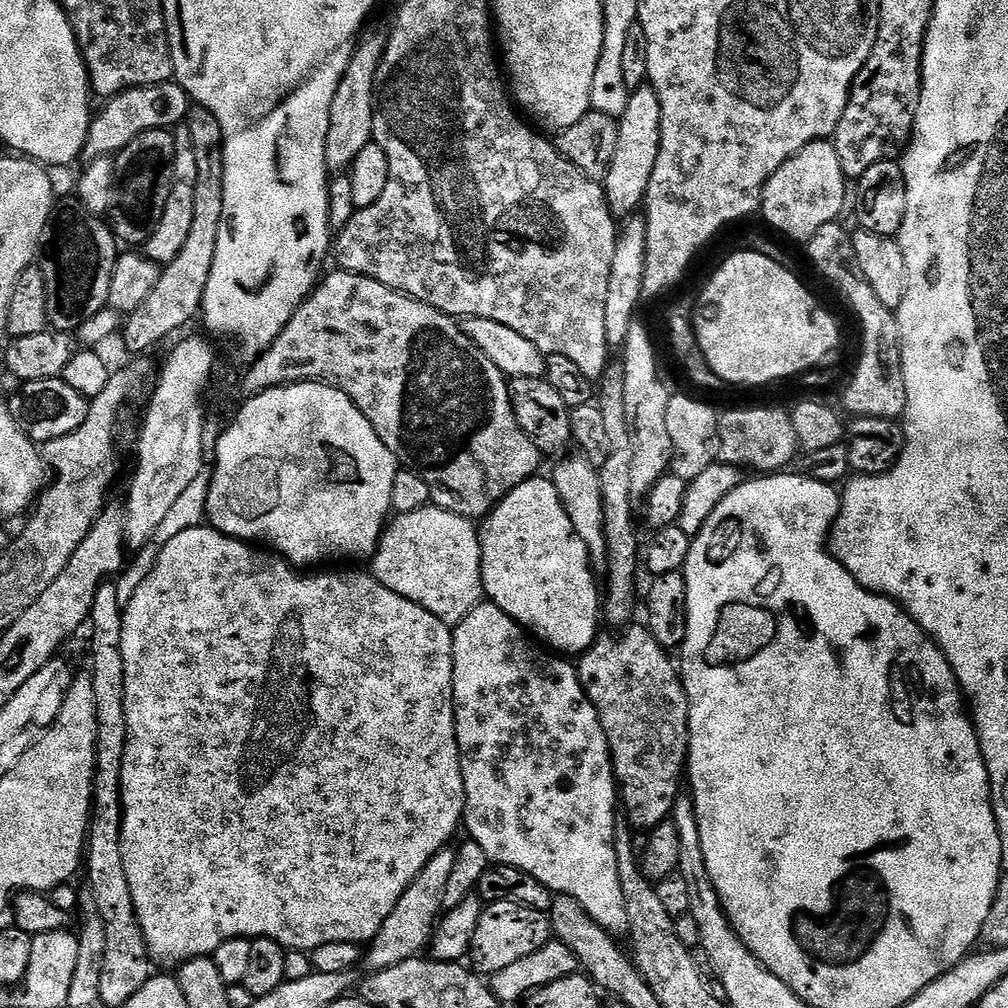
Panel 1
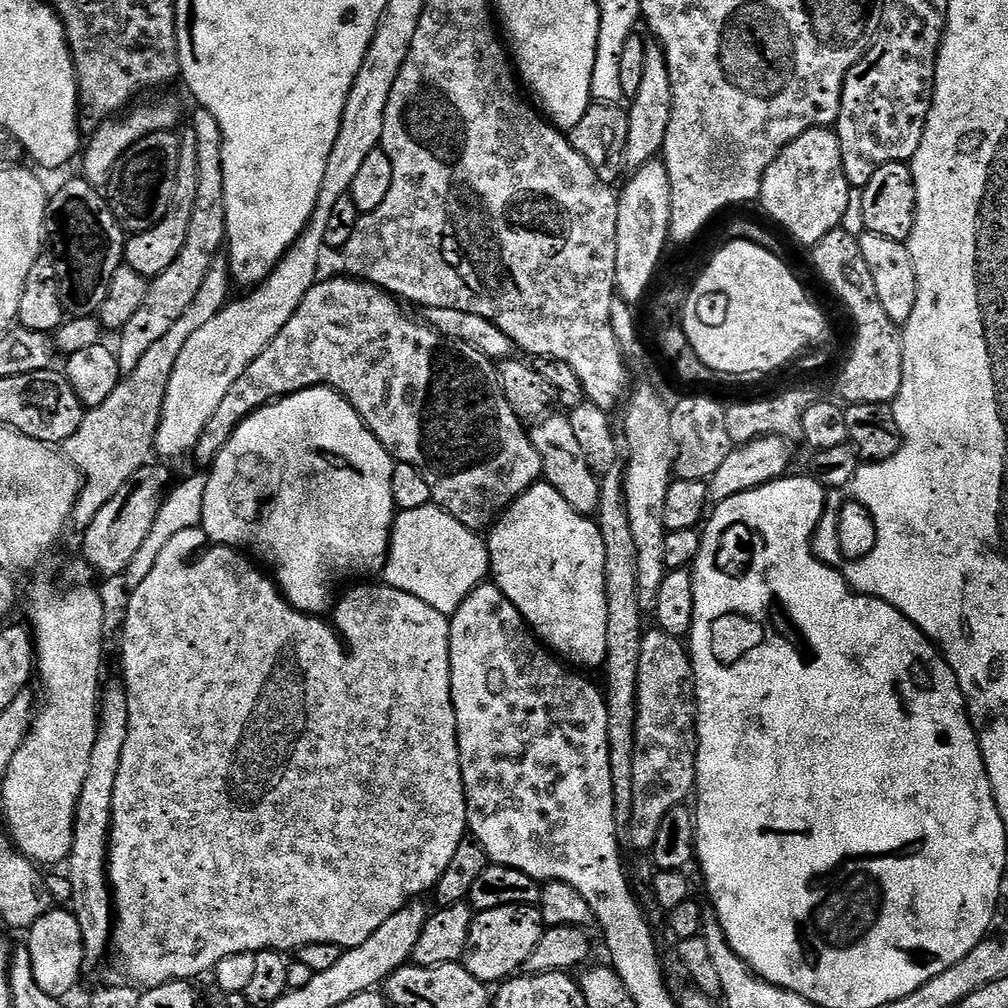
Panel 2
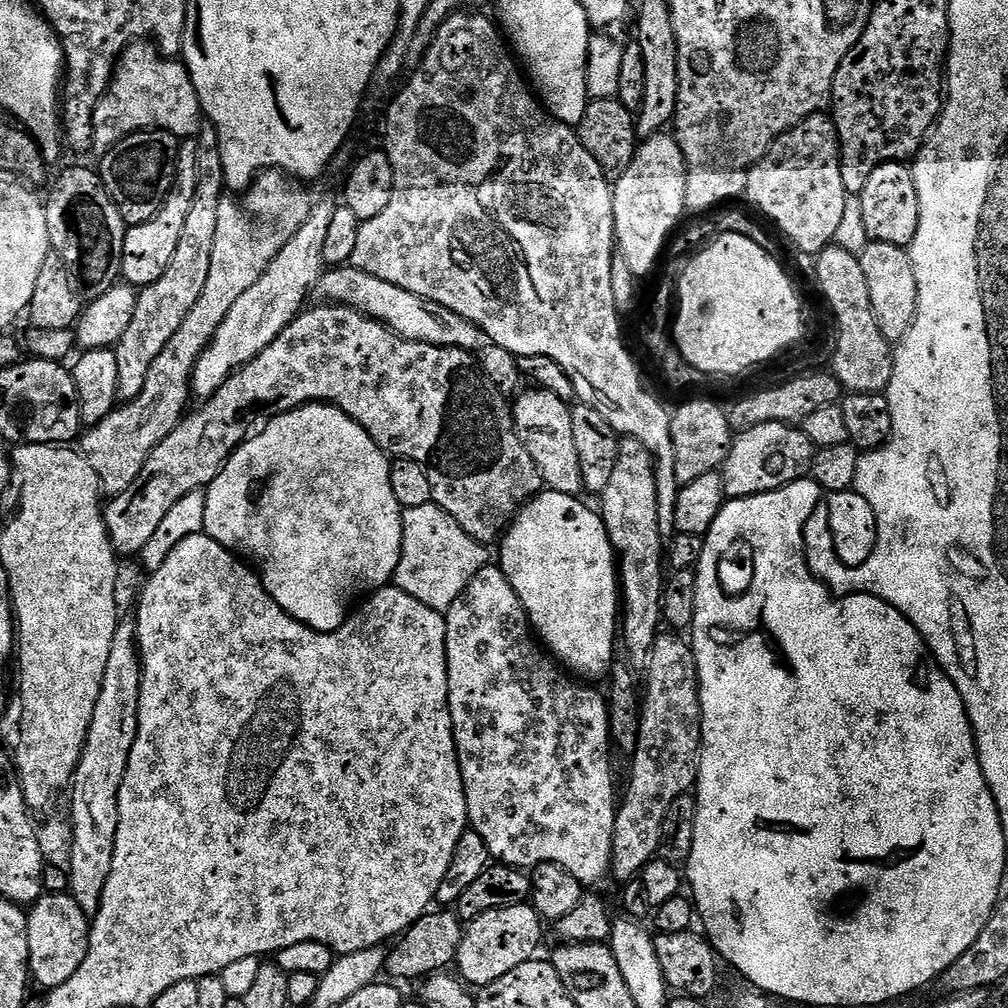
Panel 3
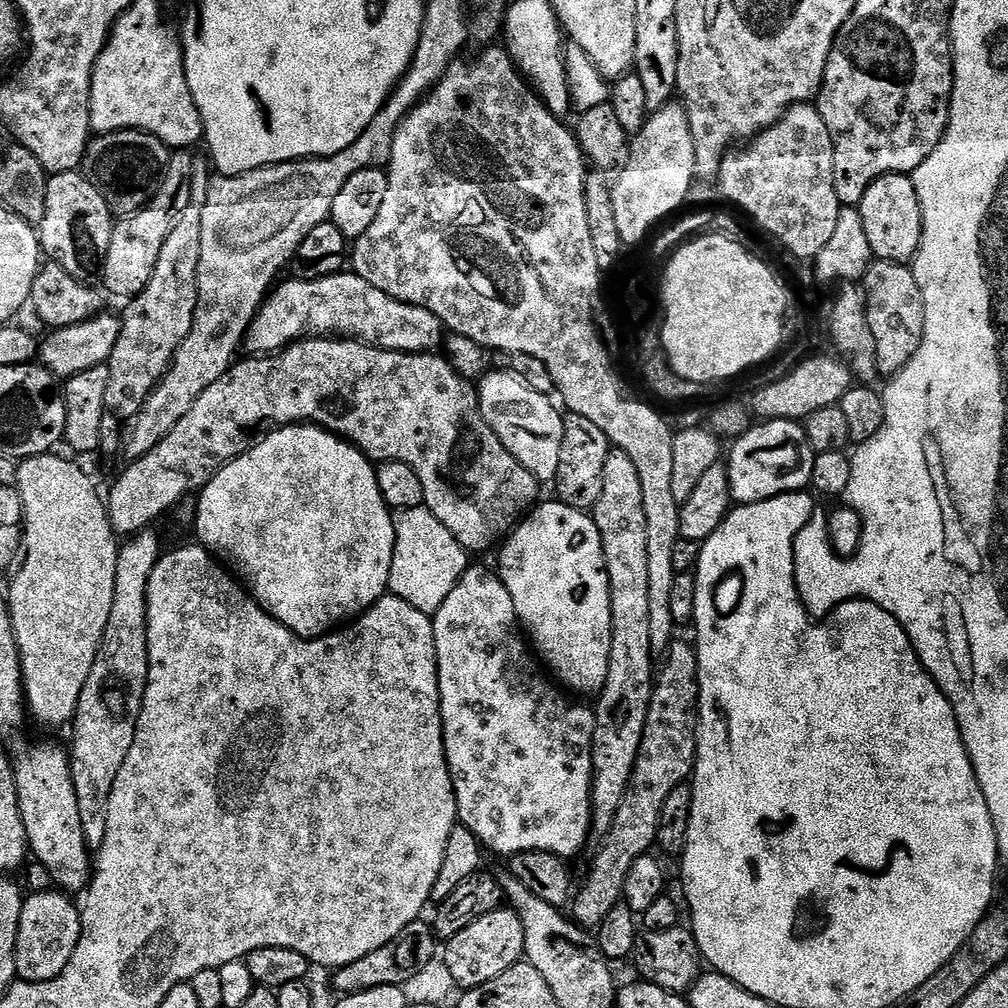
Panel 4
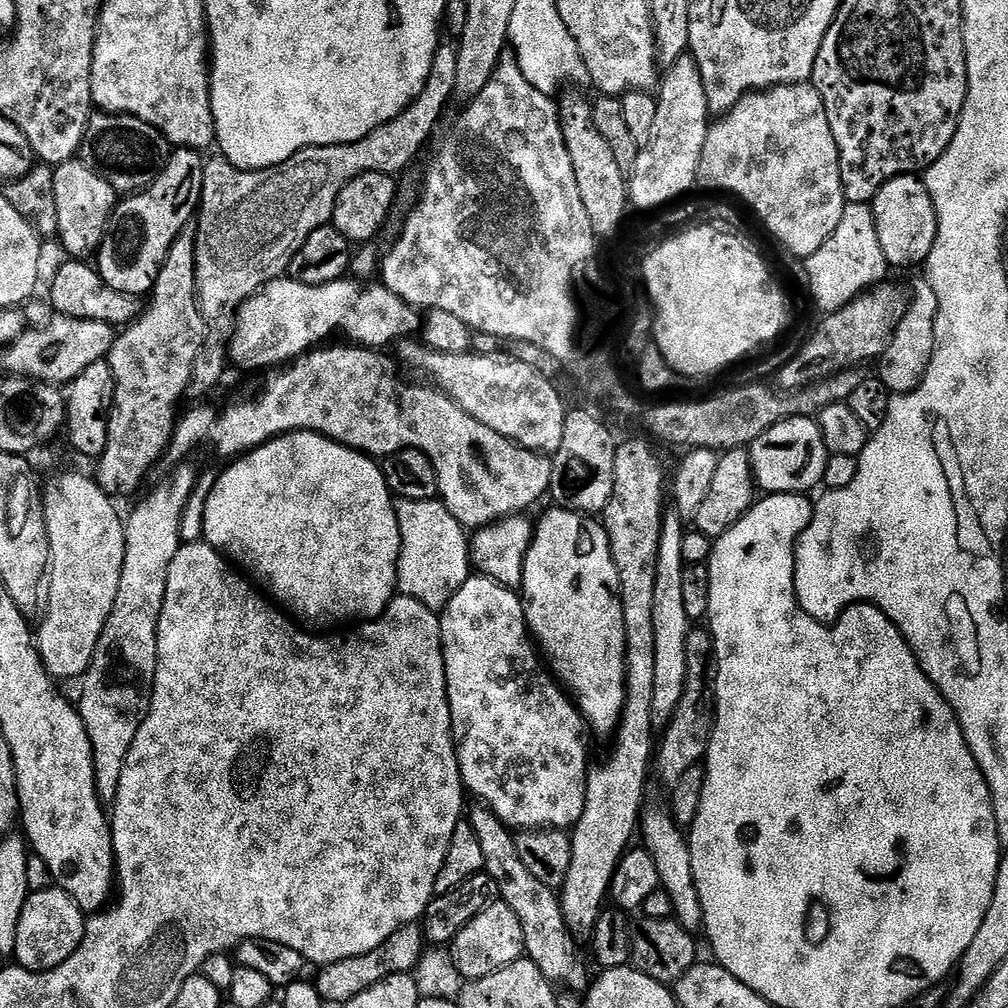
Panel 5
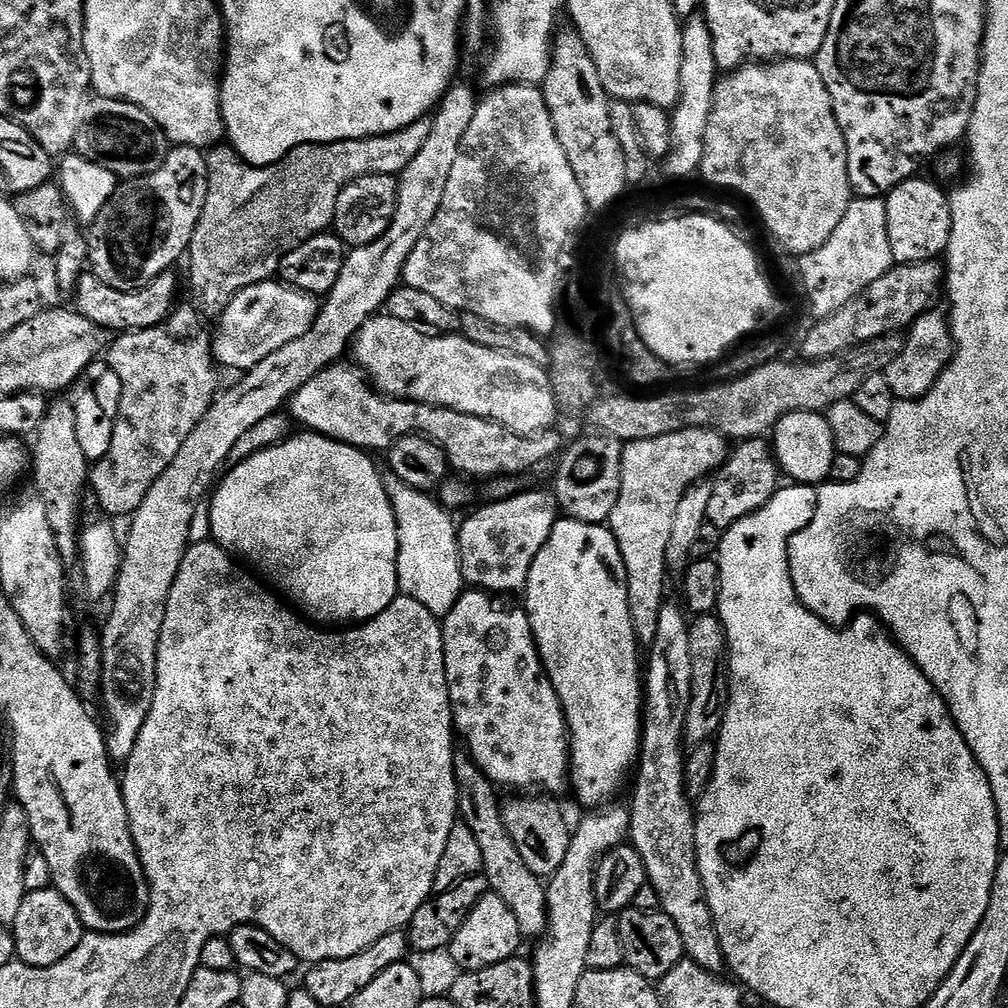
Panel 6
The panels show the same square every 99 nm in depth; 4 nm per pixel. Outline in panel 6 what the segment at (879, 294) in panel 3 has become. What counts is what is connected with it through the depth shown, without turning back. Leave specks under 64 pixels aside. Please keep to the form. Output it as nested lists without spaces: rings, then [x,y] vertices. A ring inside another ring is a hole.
[[[933,306],[923,312],[907,329],[904,348],[888,367],[886,375],[890,382],[890,390],[894,390],[896,399],[916,400],[919,396],[926,395],[934,386],[936,379],[944,373],[944,367],[952,360],[953,351],[949,317],[945,309],[943,312],[940,306]]]

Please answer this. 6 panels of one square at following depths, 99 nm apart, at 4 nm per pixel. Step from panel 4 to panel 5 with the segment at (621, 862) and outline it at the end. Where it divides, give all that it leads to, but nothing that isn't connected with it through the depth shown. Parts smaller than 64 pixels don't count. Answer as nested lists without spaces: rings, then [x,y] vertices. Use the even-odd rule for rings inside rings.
[[[696,626],[689,631],[686,638],[686,658],[688,659],[688,677],[686,678],[686,691],[682,694],[682,702],[678,710],[673,714],[672,720],[663,729],[658,740],[658,747],[654,757],[654,772],[660,775],[660,780],[667,786],[675,786],[686,774],[686,770],[697,767],[708,755],[708,743],[712,737],[712,726],[714,723],[714,704],[710,699],[710,661],[714,656],[714,645],[711,631],[704,626]]]

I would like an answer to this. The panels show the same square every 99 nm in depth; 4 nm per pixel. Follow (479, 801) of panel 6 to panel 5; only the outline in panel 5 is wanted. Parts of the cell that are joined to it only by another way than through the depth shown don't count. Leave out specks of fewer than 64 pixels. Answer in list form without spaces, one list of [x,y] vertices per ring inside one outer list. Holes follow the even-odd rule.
[[[476,806],[471,812],[472,809],[467,813],[466,820],[474,826],[478,842],[482,845],[484,871],[496,884],[499,899],[508,904],[510,910],[518,914],[518,922],[522,922],[527,959],[533,960],[542,970],[542,974],[546,974],[548,980],[553,982],[565,980],[572,988],[587,989],[590,983],[588,968],[576,953],[577,937],[569,928],[560,909],[559,895],[542,882],[538,882],[538,878],[534,878],[530,870],[526,870],[522,858],[518,858],[518,846],[513,829],[503,824],[488,808]]]

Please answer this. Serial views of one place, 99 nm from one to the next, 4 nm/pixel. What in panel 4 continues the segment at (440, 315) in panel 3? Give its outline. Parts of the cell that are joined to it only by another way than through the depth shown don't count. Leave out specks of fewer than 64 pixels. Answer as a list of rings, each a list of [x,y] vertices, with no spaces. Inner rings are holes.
[[[345,270],[333,276],[281,283],[261,304],[260,311],[248,327],[247,347],[252,347],[251,351],[256,354],[271,354],[298,340],[329,334],[365,338],[391,346],[397,352],[426,352],[439,349],[436,348],[439,344],[441,347],[446,331],[443,322],[431,312],[431,307],[400,300],[375,280],[357,272]]]

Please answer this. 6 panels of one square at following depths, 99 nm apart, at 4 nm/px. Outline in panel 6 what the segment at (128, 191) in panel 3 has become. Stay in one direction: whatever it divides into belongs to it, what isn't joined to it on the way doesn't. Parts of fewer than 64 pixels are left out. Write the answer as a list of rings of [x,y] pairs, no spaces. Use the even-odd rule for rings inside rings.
[[[93,95],[85,103],[80,115],[80,125],[74,145],[79,155],[85,156],[90,162],[98,162],[98,166],[106,166],[124,180],[133,180],[139,176],[149,176],[166,162],[170,151],[168,135],[138,106],[125,100],[115,100],[105,96]]]

